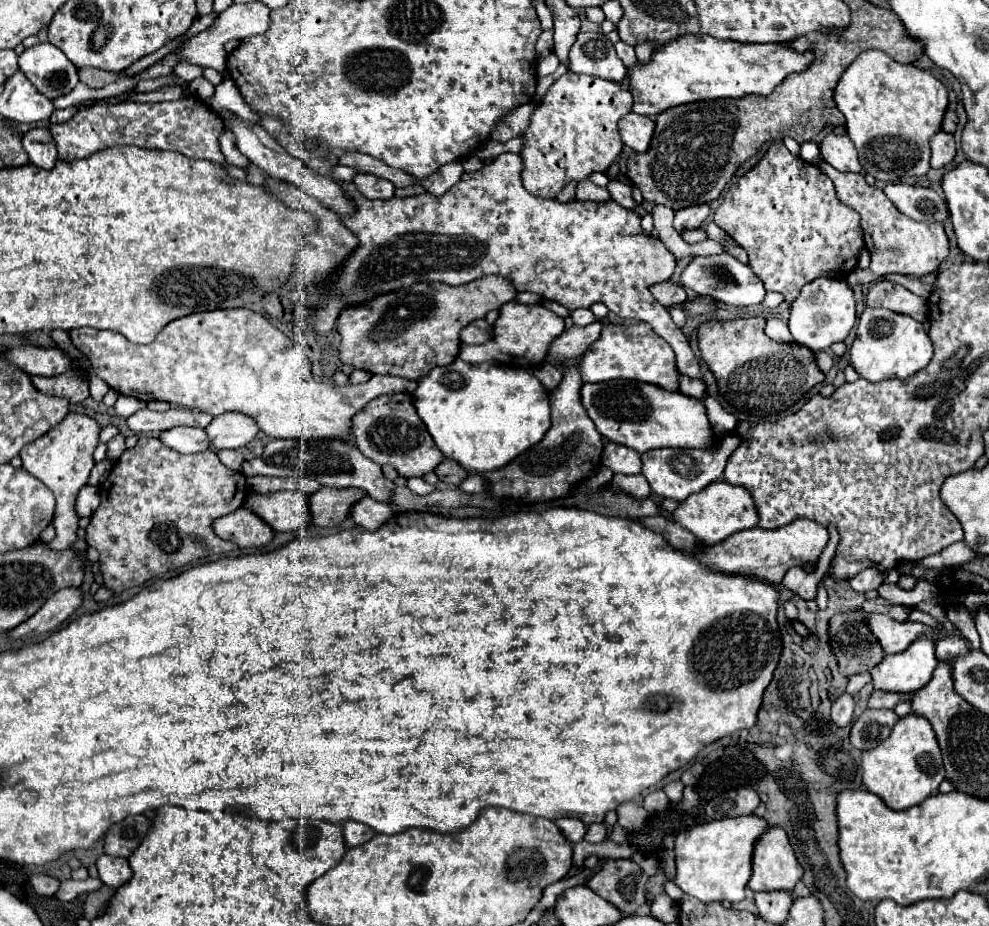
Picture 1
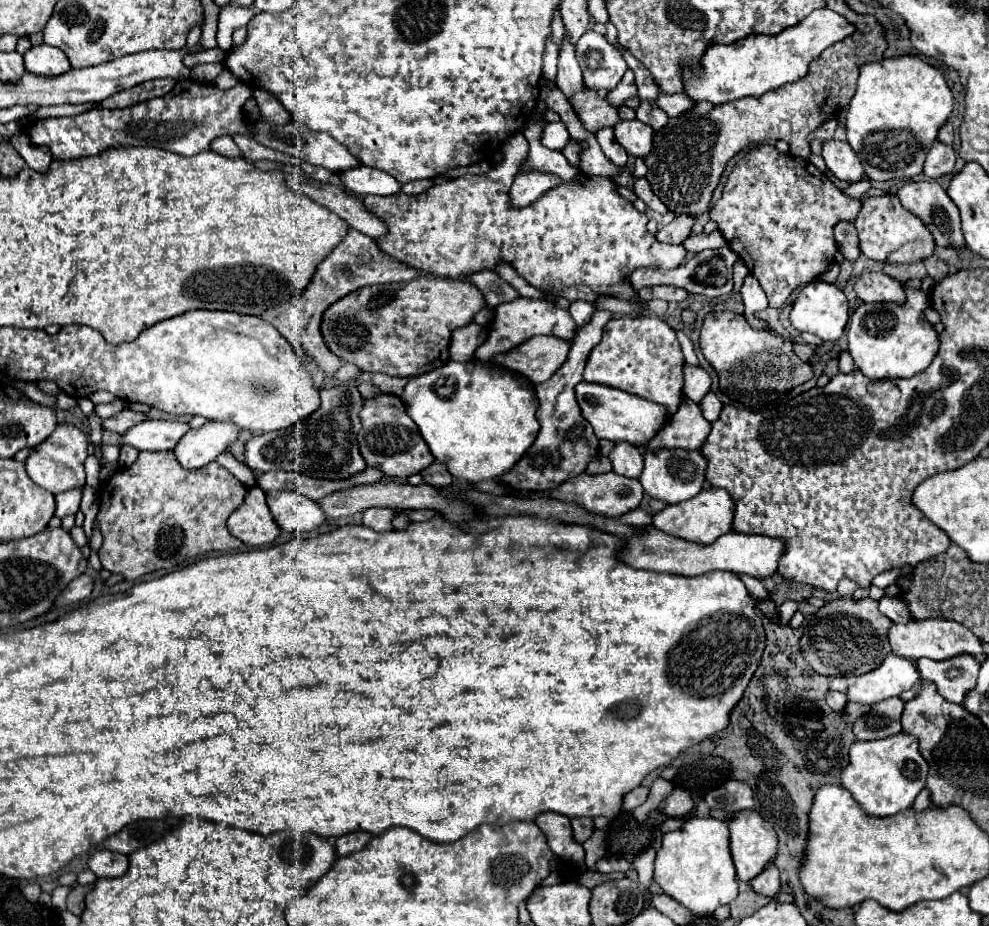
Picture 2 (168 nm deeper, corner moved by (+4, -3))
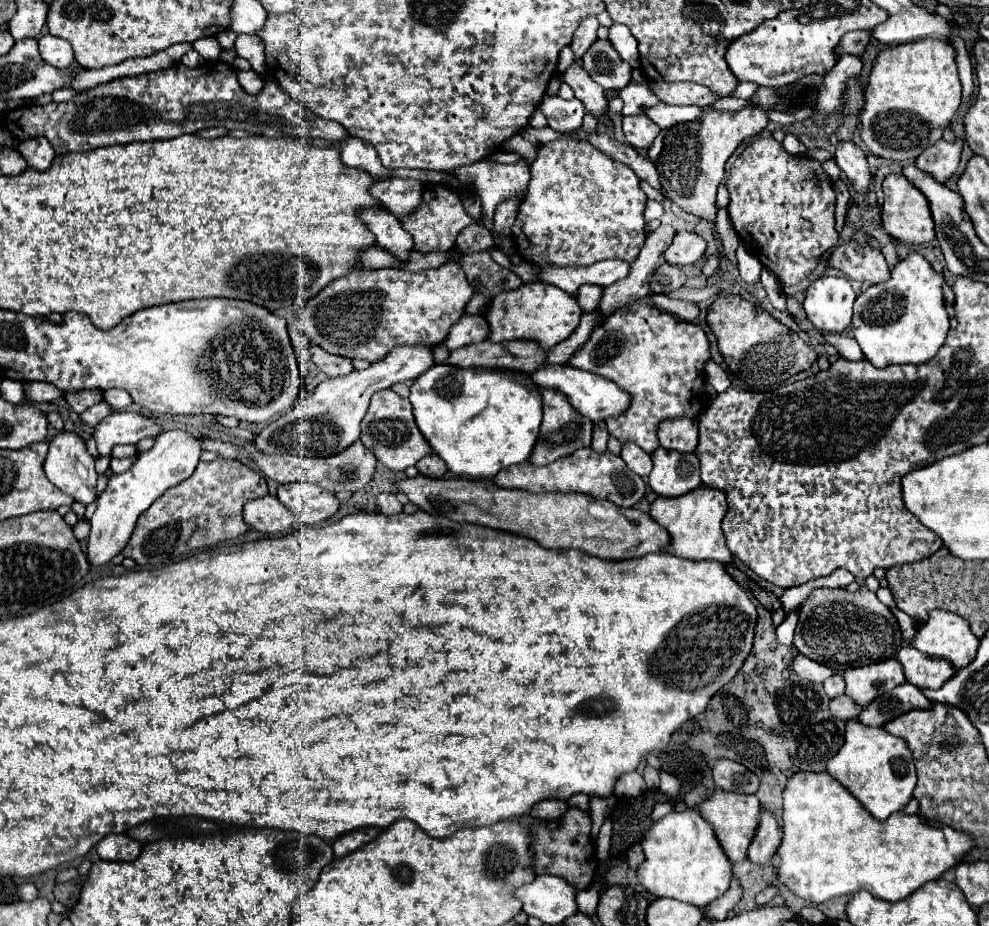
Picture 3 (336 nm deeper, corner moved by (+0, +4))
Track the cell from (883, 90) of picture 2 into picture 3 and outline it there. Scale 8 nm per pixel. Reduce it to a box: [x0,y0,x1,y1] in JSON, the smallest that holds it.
[860,39,962,163]

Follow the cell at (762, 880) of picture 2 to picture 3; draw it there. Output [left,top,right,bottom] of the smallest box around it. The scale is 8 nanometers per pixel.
[748,811,782,865]

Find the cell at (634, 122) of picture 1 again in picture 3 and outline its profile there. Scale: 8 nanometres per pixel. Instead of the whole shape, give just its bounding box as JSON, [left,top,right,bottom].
[622,115,660,149]

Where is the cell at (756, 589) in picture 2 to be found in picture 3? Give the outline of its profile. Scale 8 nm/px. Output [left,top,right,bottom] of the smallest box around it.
[650,485,732,565]

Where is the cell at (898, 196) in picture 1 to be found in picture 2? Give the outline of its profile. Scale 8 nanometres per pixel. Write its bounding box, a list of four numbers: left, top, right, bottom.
[898,180,966,250]

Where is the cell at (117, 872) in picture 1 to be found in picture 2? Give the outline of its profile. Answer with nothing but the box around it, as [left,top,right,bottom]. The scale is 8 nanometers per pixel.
[88,850,128,878]

